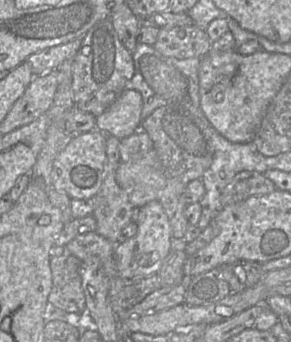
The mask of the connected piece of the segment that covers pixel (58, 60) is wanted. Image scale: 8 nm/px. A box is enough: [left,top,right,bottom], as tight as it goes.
[25,38,83,76]

